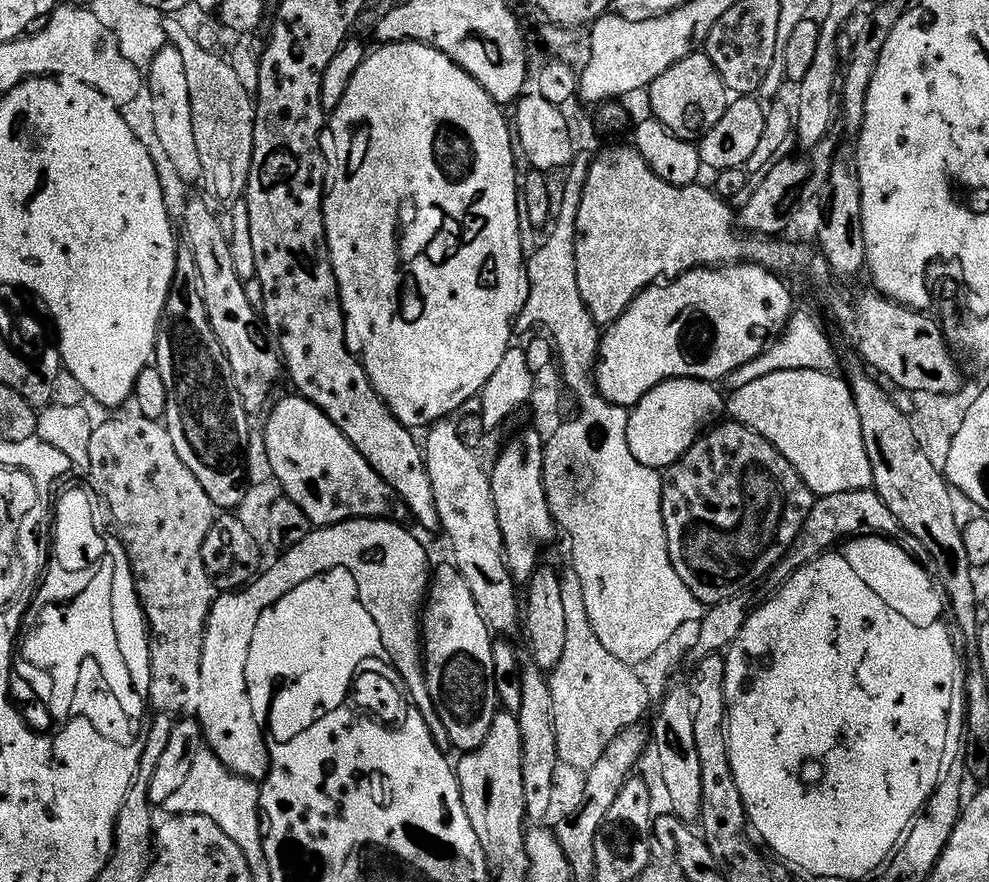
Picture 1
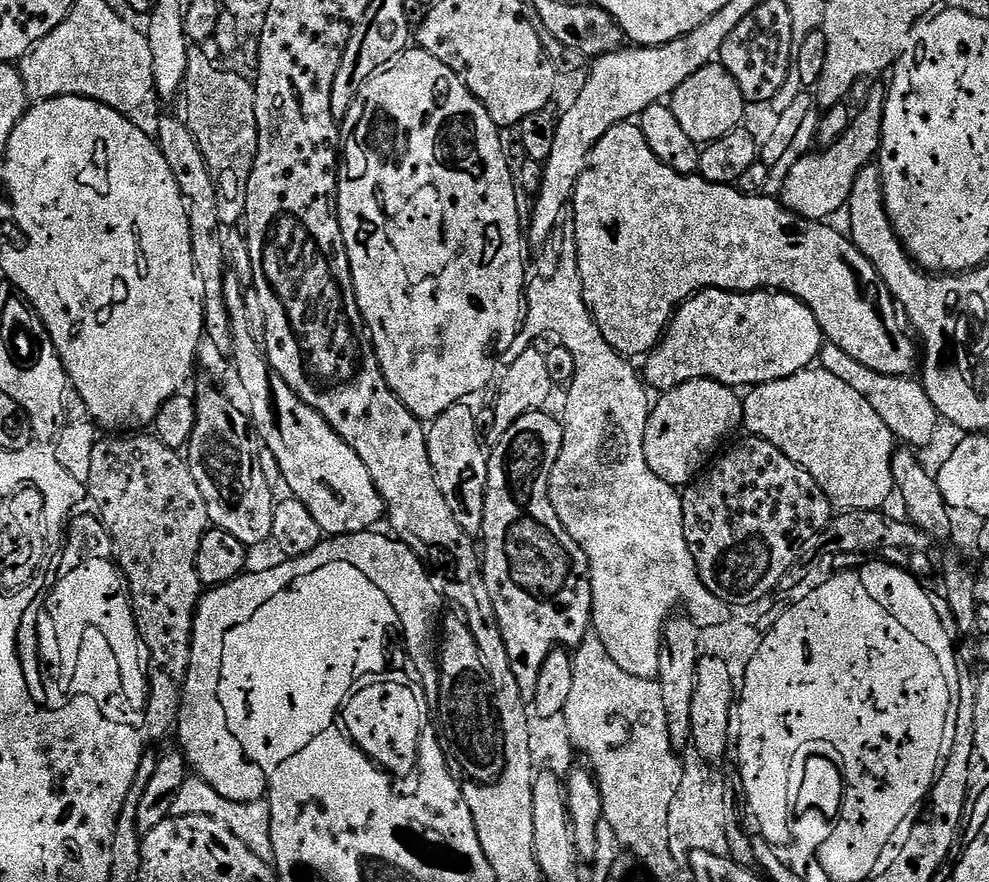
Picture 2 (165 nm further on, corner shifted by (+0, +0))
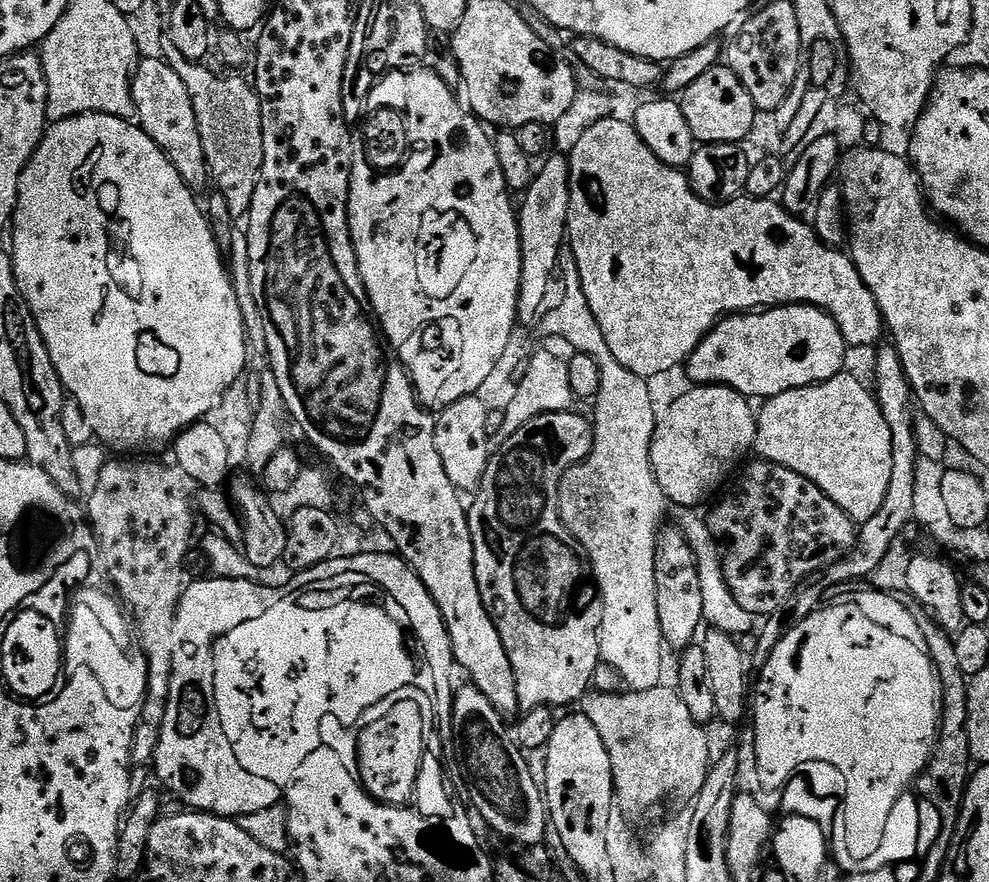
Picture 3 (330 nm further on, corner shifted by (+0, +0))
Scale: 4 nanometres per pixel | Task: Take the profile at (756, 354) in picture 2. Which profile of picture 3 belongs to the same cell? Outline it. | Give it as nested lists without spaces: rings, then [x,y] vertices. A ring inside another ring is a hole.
[[[781,304],[778,308],[765,308],[750,312],[737,312],[721,318],[702,338],[702,342],[690,354],[686,371],[696,386],[722,384],[749,398],[777,396],[786,390],[821,384],[845,371],[846,345],[834,318],[811,304]]]

